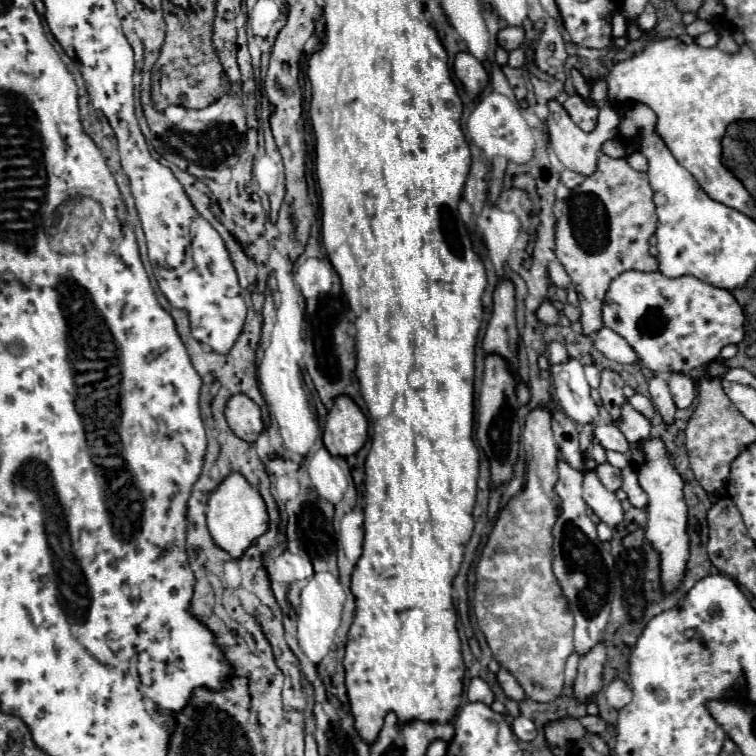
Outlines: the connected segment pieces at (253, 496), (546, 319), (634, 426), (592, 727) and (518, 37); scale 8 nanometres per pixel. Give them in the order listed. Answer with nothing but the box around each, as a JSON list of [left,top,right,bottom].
[[206,473,268,559],[536,301,558,325],[616,401,650,445],[580,715,606,733],[498,27,524,51]]

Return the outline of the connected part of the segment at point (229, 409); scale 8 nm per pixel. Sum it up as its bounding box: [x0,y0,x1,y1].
[226,393,264,441]

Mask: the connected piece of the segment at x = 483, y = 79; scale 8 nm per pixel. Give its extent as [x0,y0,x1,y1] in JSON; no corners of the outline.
[454,51,490,95]

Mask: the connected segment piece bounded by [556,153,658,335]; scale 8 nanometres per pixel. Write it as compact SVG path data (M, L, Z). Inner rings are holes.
M598 157L598 169L588 175L564 201L564 211L556 221L556 257L572 277L580 295L582 327L592 335L602 327L602 301L614 277L624 271L656 271L658 261L648 253L648 239L656 231L656 211L648 175L634 171L626 159Z

